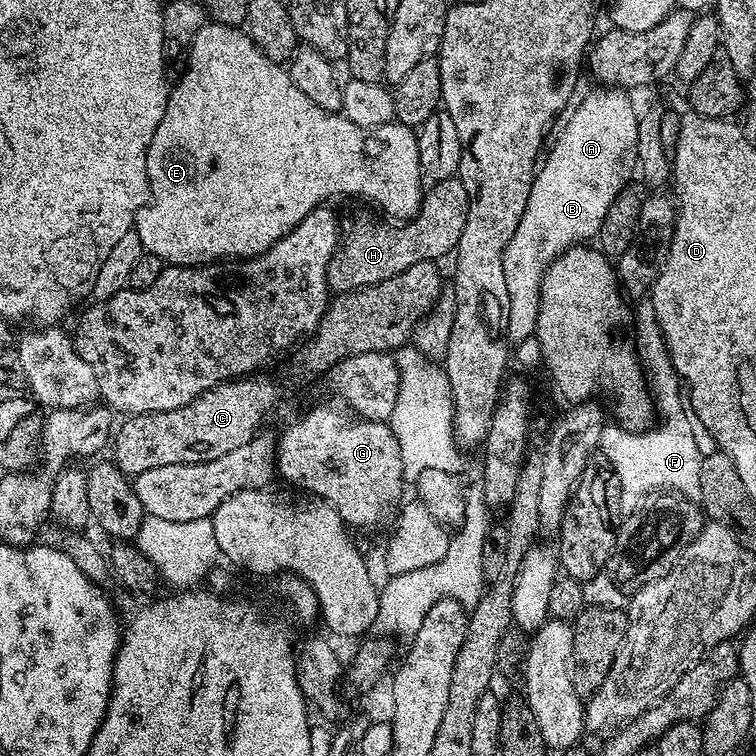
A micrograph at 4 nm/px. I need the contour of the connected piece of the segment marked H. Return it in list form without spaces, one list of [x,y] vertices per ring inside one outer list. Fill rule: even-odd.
[[[459,175],[451,176],[445,180],[435,181],[425,191],[424,199],[420,202],[420,213],[407,222],[401,223],[396,228],[387,228],[368,216],[356,216],[349,224],[342,228],[342,243],[332,255],[332,261],[328,267],[328,287],[337,293],[355,292],[357,288],[368,288],[377,284],[379,280],[385,280],[391,276],[402,274],[410,266],[418,262],[443,261],[443,256],[451,257],[456,250],[456,243],[462,238],[462,228],[466,226],[468,214],[468,195],[466,186],[460,181]]]

